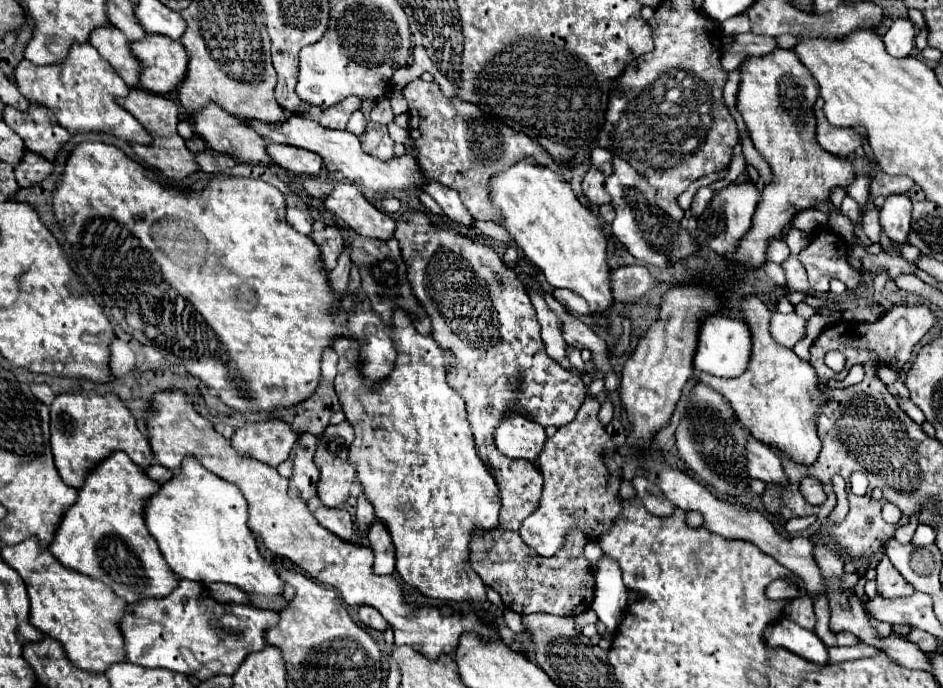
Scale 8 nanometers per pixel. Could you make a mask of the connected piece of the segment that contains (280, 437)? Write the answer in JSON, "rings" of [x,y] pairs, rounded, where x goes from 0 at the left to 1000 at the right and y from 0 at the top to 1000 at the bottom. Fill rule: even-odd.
{"rings":[[[287,608],[256,619],[247,631],[245,645],[266,666],[273,666],[285,677],[294,677],[306,666],[313,640],[315,631],[306,619],[306,613],[298,608]]]}

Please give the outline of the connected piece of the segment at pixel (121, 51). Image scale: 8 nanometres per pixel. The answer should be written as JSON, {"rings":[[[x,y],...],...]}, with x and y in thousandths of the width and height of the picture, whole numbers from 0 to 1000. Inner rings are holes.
{"rings":[[[105,38],[97,47],[94,61],[122,99],[137,128],[147,125],[147,90],[137,76],[137,61],[124,38]]]}

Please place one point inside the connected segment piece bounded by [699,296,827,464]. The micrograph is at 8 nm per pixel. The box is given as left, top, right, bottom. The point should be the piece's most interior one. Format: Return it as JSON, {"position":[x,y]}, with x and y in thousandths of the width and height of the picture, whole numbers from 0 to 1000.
{"position":[823,578]}

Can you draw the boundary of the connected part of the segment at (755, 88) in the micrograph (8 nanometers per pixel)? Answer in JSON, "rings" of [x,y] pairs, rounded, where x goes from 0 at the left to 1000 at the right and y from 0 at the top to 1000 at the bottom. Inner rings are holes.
{"rings":[[[822,70],[811,81],[794,81],[782,102],[786,108],[782,160],[792,180],[801,215],[815,235],[822,259],[809,276],[794,346],[790,346],[782,369],[773,369],[771,375],[786,387],[805,390],[813,381],[813,349],[828,343],[837,331],[837,320],[843,308],[860,302],[864,291],[877,291],[881,273],[898,273],[907,259],[907,247],[898,230],[888,230],[866,209],[862,151],[869,140],[869,128],[841,73]]]}

